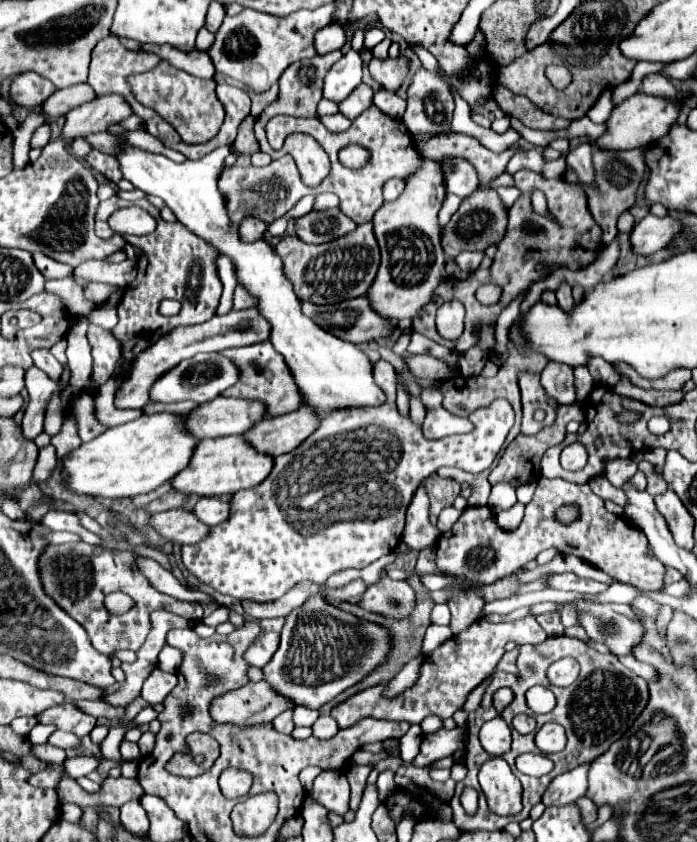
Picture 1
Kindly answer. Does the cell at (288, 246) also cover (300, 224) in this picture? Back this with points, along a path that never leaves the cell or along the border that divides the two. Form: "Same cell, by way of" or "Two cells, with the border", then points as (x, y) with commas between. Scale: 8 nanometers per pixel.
Two cells, with the border (295, 236), (305, 243), (321, 244), (333, 241), (333, 239), (338, 239), (354, 231), (357, 225)

